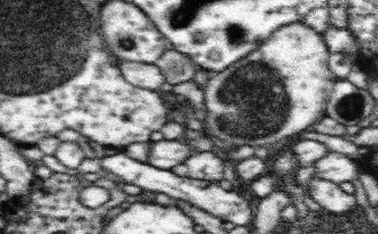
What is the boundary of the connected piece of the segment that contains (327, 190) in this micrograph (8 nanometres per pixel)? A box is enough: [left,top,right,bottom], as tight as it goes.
[309,181,360,213]

